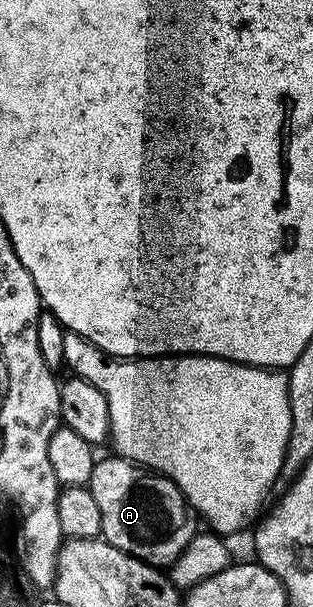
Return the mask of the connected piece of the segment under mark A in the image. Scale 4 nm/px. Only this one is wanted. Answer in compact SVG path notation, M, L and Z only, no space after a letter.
M111 457L97 458L86 484L94 497L100 514L100 535L114 549L122 549L135 559L151 563L157 569L167 569L176 561L194 534L193 512L182 497L177 503L172 500L173 492L164 488L165 476L153 473L130 459Z

